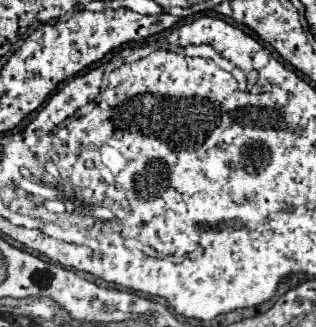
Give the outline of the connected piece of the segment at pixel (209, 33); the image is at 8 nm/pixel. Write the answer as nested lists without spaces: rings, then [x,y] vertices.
[[[200,16],[198,20],[182,24],[180,28],[176,26],[168,36],[168,44],[176,44],[180,48],[208,44],[233,66],[242,70],[246,78],[254,69],[253,60],[256,52],[262,50],[260,42],[252,36],[244,34],[242,30],[230,26],[220,18],[210,16]]]

